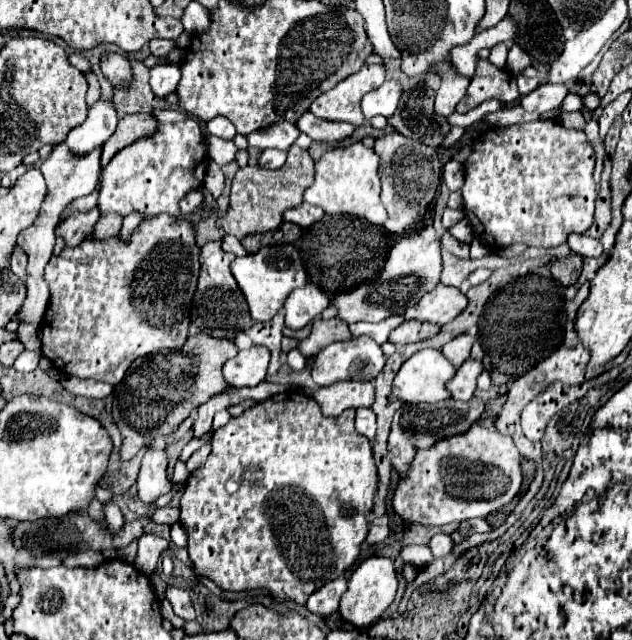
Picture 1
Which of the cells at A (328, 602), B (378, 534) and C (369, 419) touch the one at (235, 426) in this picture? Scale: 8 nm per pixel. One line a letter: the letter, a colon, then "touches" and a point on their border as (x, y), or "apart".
A: touches (321, 586)
B: touches (367, 533)
C: touches (357, 430)

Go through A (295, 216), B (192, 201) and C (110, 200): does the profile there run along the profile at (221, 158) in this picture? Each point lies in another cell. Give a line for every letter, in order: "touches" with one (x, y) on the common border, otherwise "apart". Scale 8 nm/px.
A: apart
B: apart
C: touches (206, 146)

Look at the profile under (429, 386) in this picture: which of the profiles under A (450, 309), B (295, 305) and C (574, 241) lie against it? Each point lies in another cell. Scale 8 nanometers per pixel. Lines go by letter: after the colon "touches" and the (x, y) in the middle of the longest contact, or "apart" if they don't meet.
A: apart
B: apart
C: apart

